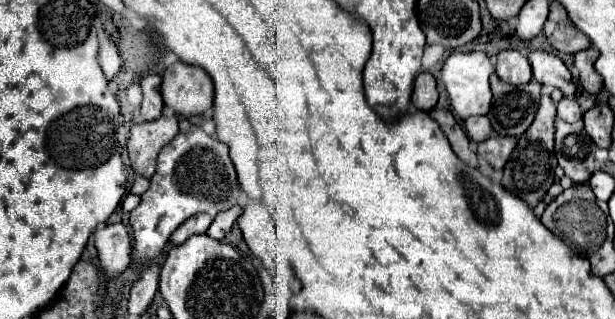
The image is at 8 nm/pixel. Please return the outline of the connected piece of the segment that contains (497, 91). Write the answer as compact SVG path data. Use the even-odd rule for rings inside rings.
M495 73L491 75L493 105L487 113L491 127L499 135L521 137L533 123L535 111L539 107L541 83L531 79L523 87L503 83Z

